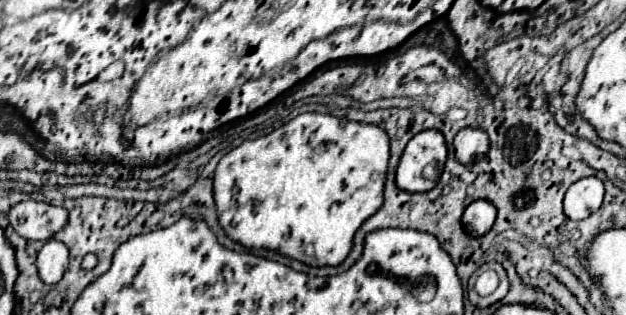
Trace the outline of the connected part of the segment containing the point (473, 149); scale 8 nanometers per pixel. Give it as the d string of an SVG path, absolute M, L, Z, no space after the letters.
M463 128L455 136L455 156L461 164L473 164L485 158L491 142L485 130L481 128Z

